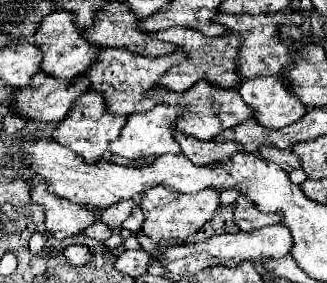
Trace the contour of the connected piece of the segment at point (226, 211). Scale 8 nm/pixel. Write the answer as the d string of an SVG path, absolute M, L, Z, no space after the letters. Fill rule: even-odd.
M221 205L213 219L207 221L195 235L187 237L187 241L207 241L209 237L221 235L221 233L239 233L235 221L233 221L233 213L235 213L235 205Z

